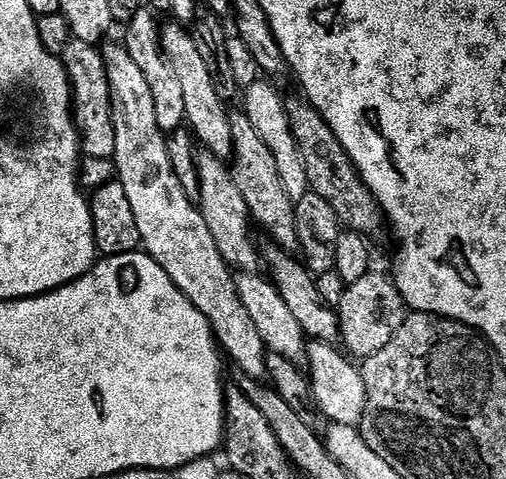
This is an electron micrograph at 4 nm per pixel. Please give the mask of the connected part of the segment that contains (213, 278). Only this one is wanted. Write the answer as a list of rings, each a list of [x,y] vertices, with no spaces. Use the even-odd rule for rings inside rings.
[[[106,42],[100,48],[101,56],[107,69],[107,81],[111,85],[111,99],[113,101],[113,124],[115,125],[115,153],[112,161],[117,167],[116,182],[123,185],[127,193],[127,201],[135,212],[135,225],[139,225],[141,247],[146,255],[150,255],[156,263],[171,277],[171,281],[185,294],[187,301],[207,317],[213,330],[213,338],[217,346],[231,362],[235,363],[236,370],[257,380],[264,380],[265,356],[267,348],[263,337],[259,337],[259,329],[255,329],[246,306],[239,299],[237,280],[229,264],[223,261],[223,253],[219,253],[219,245],[215,245],[215,237],[207,230],[207,221],[203,221],[201,208],[196,206],[194,200],[183,193],[183,185],[179,185],[179,177],[175,177],[175,169],[171,169],[171,156],[167,153],[167,132],[159,129],[159,117],[155,117],[155,96],[152,95],[147,81],[139,65],[127,53],[124,45],[117,47]]]

